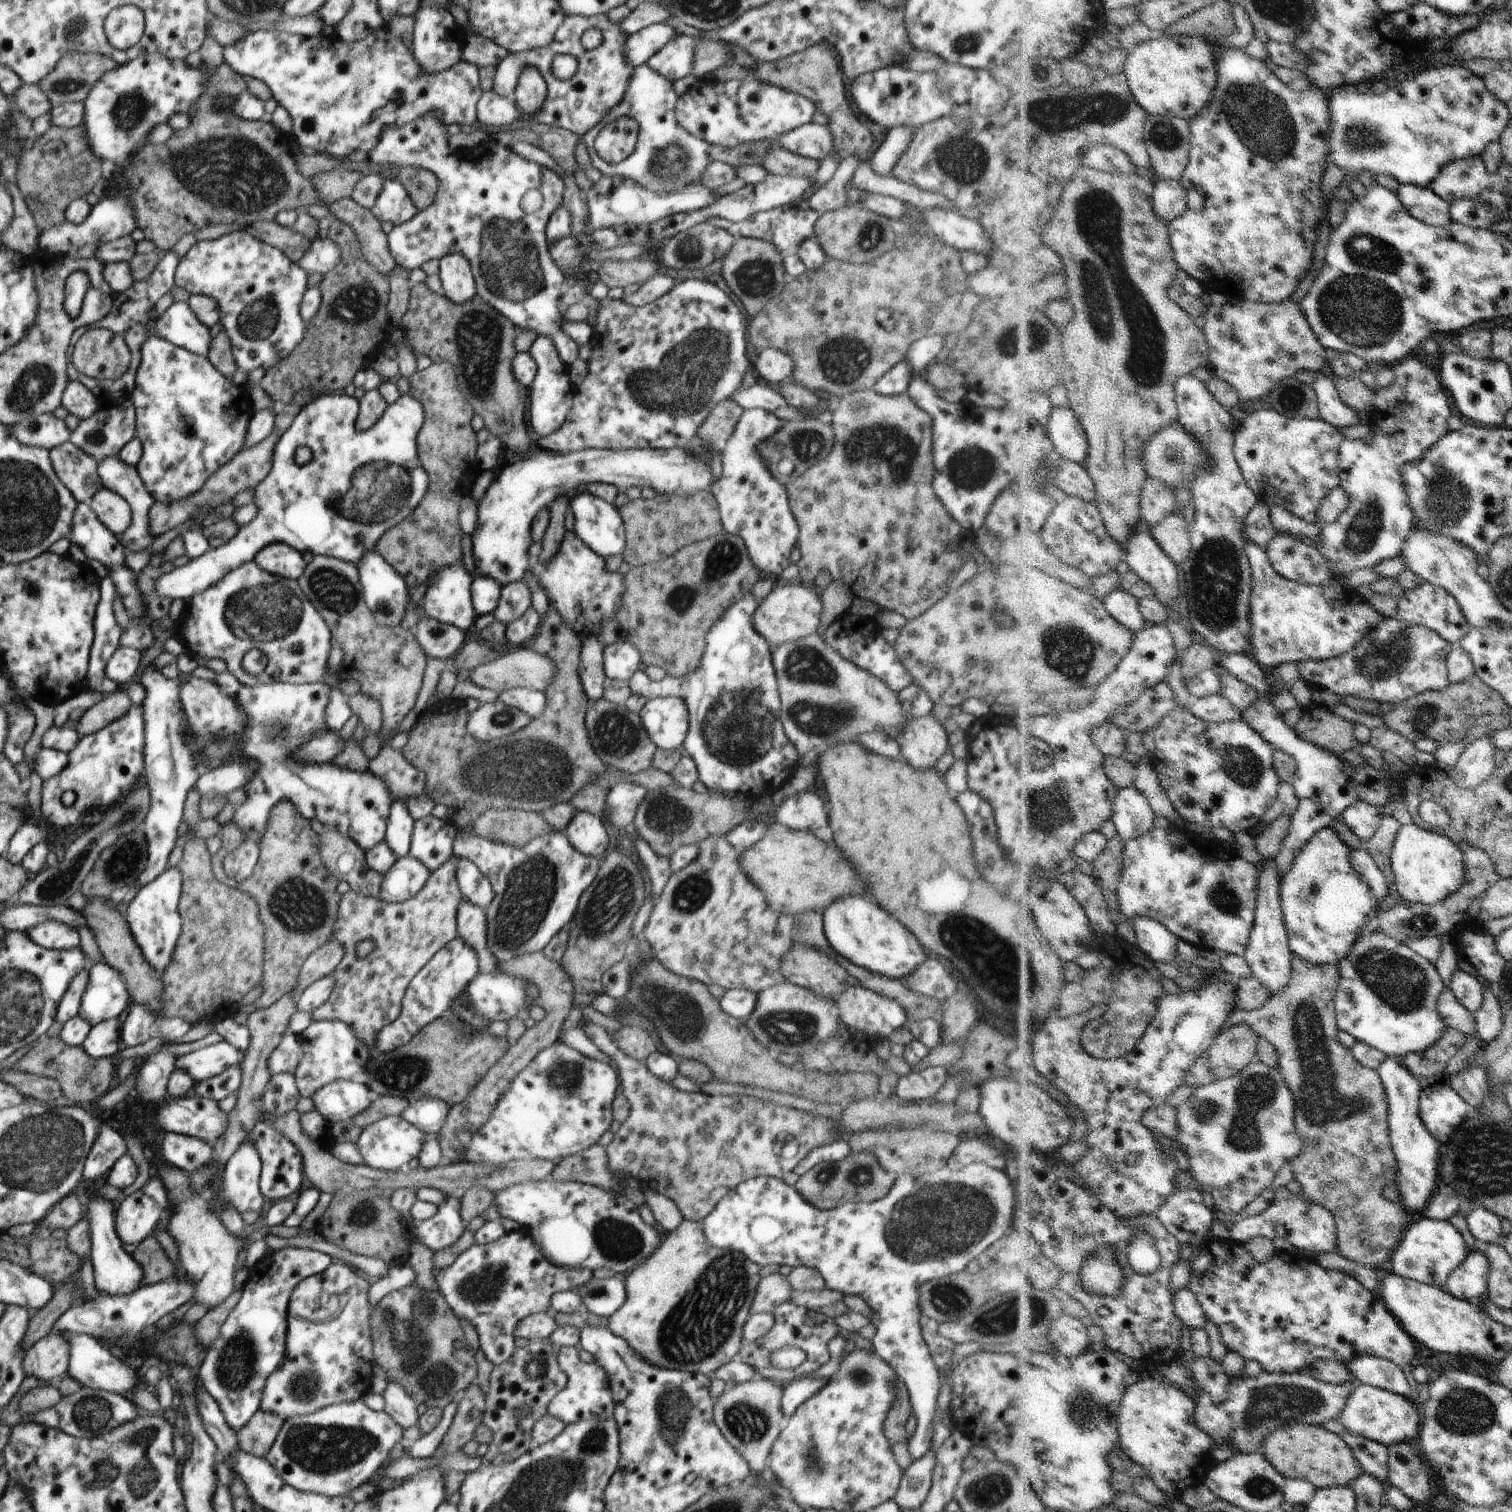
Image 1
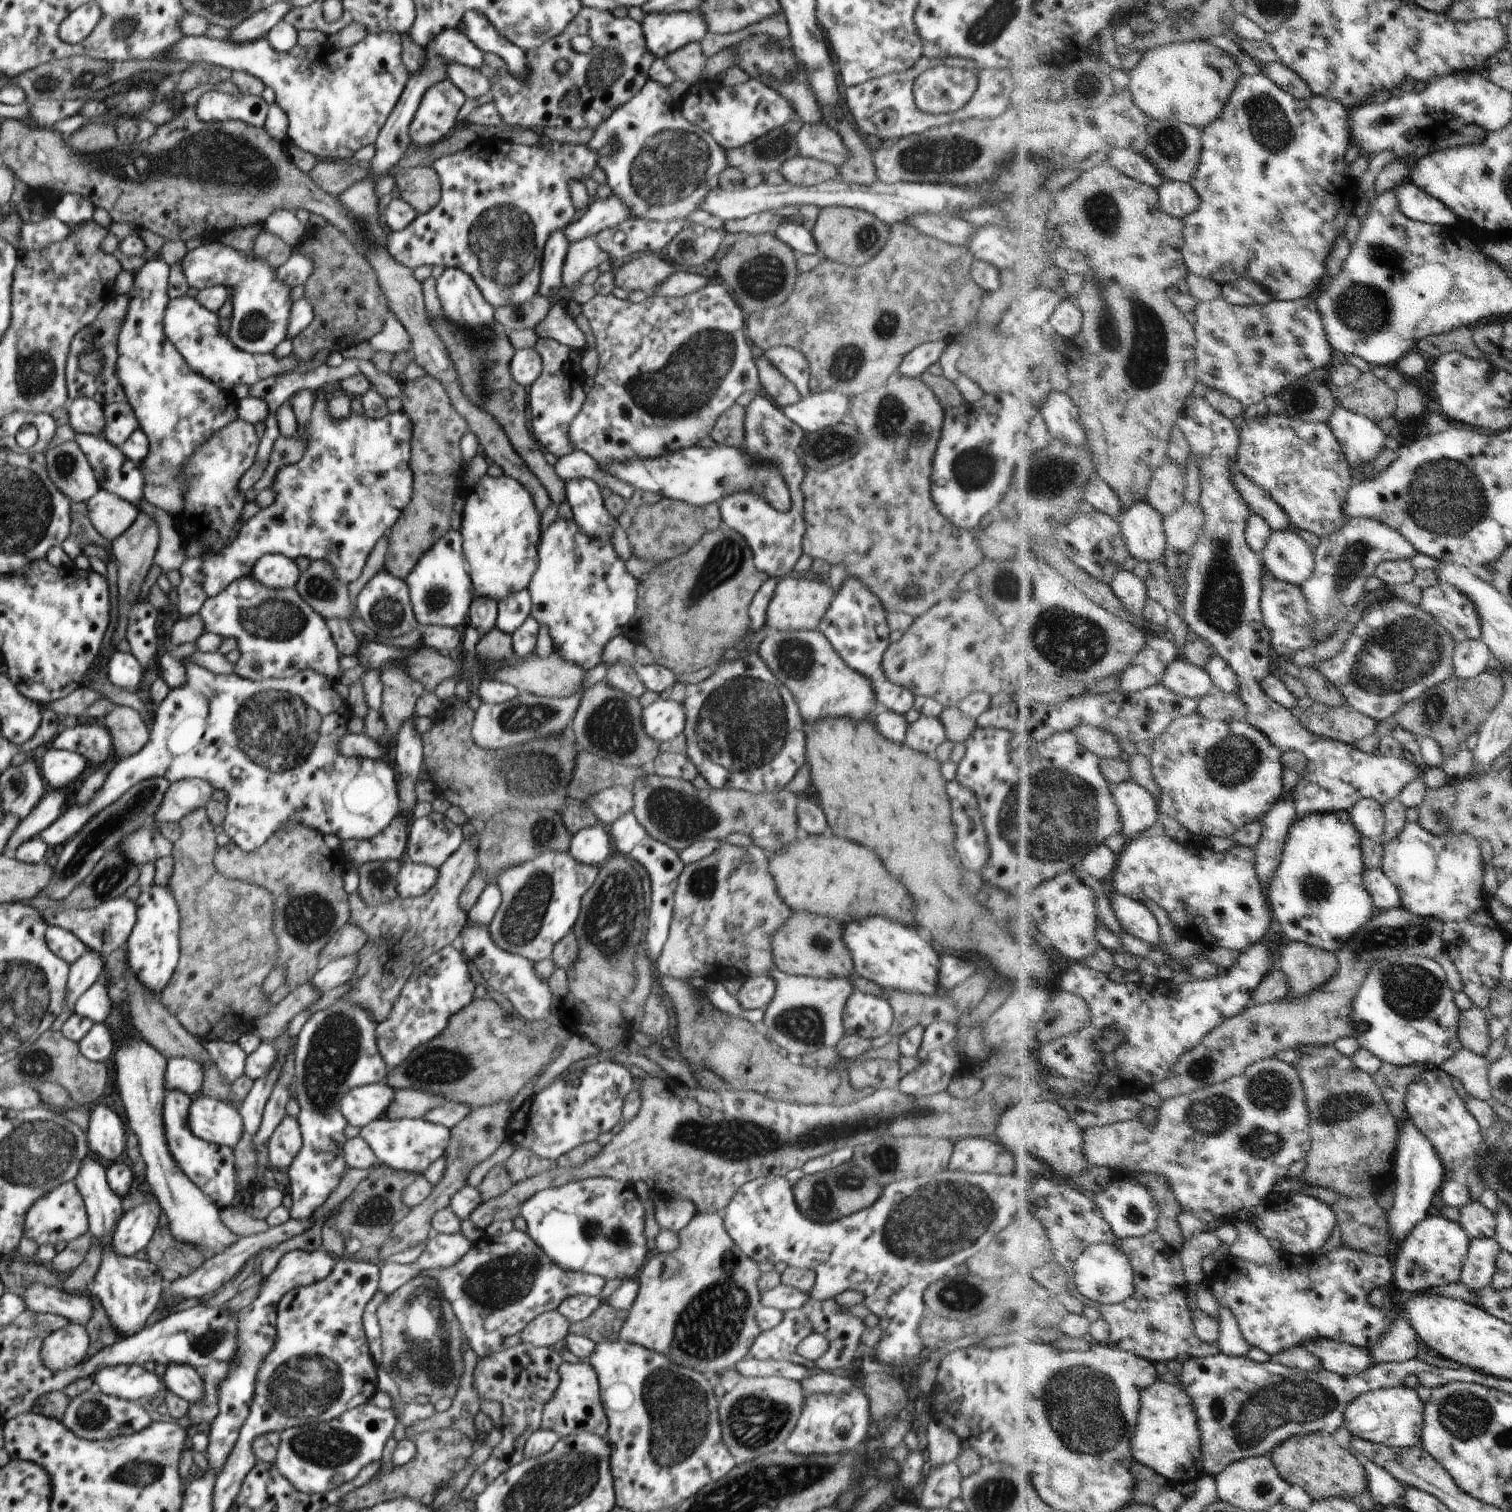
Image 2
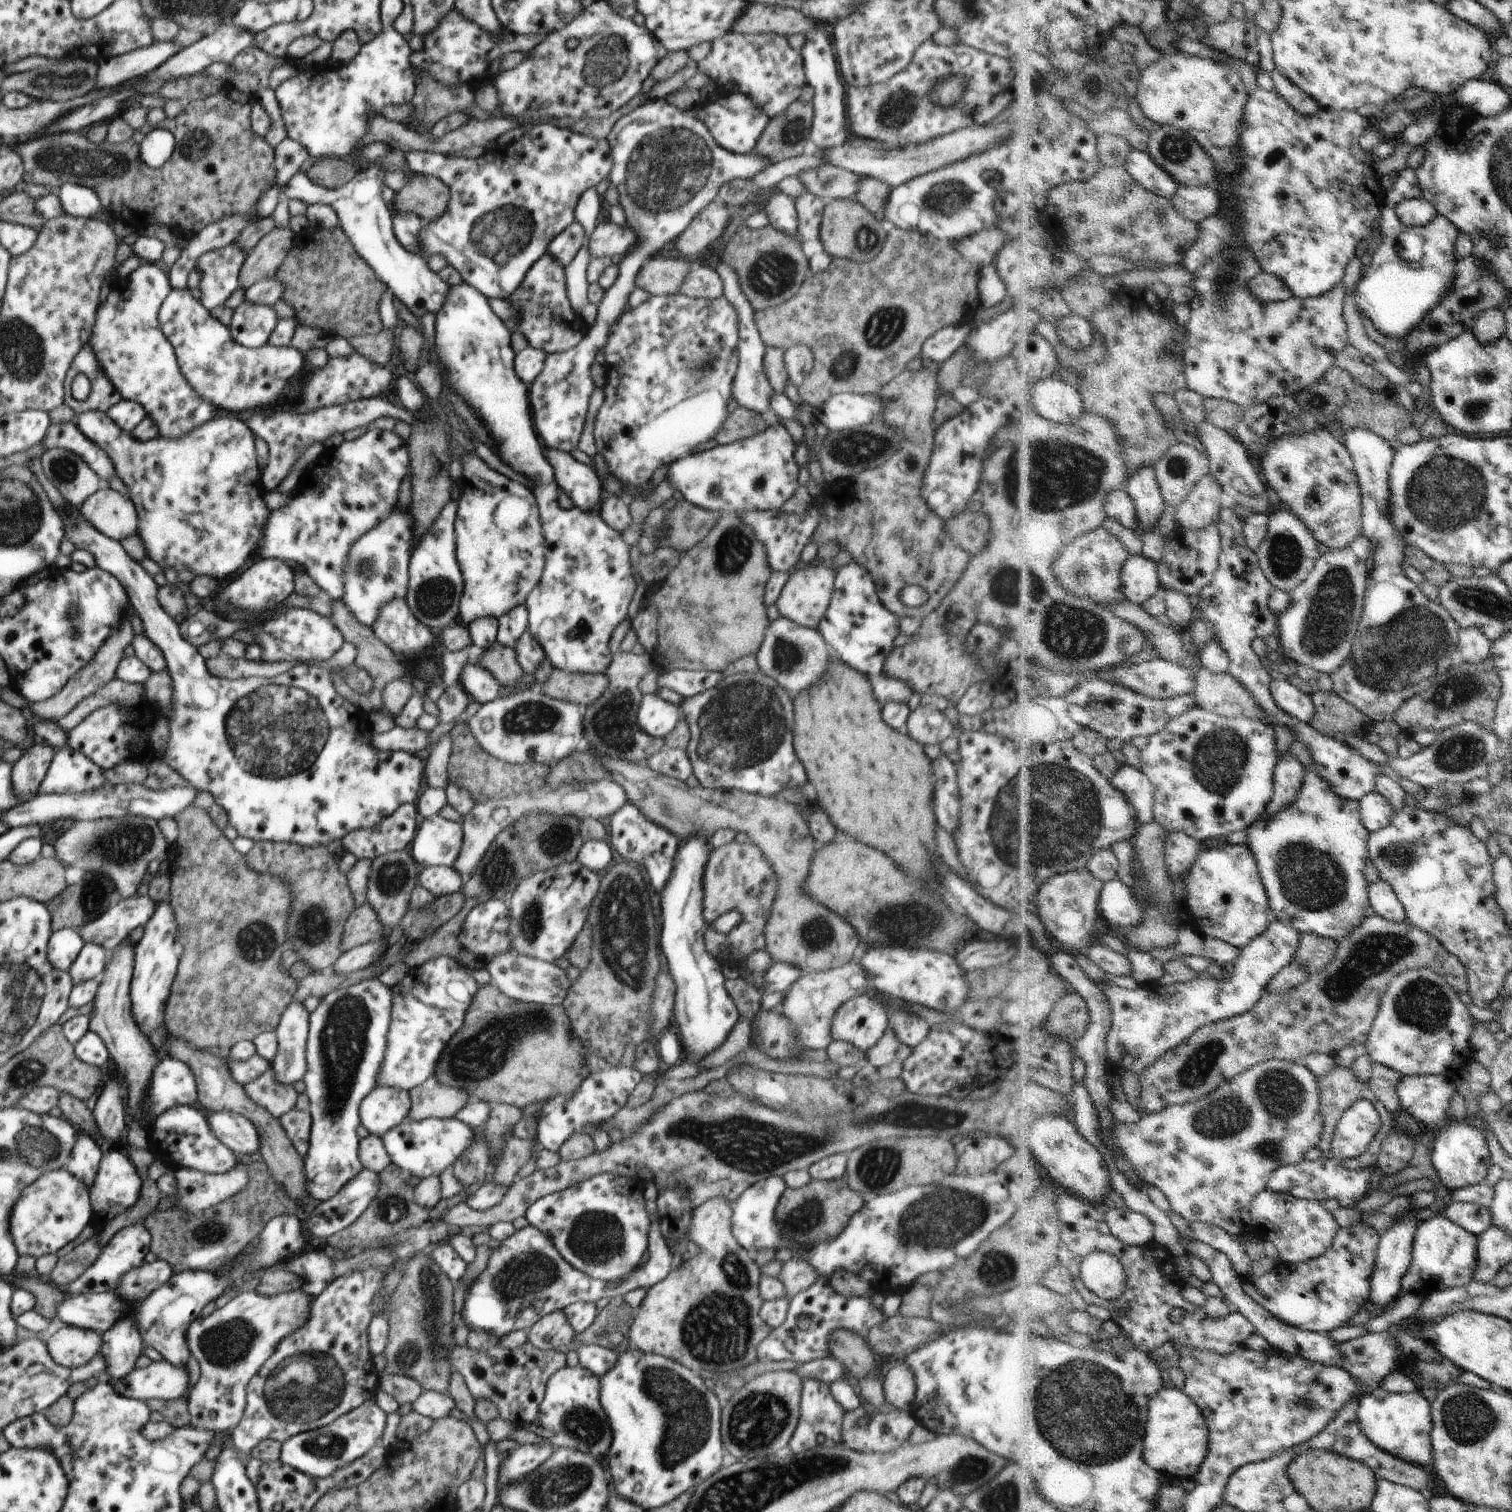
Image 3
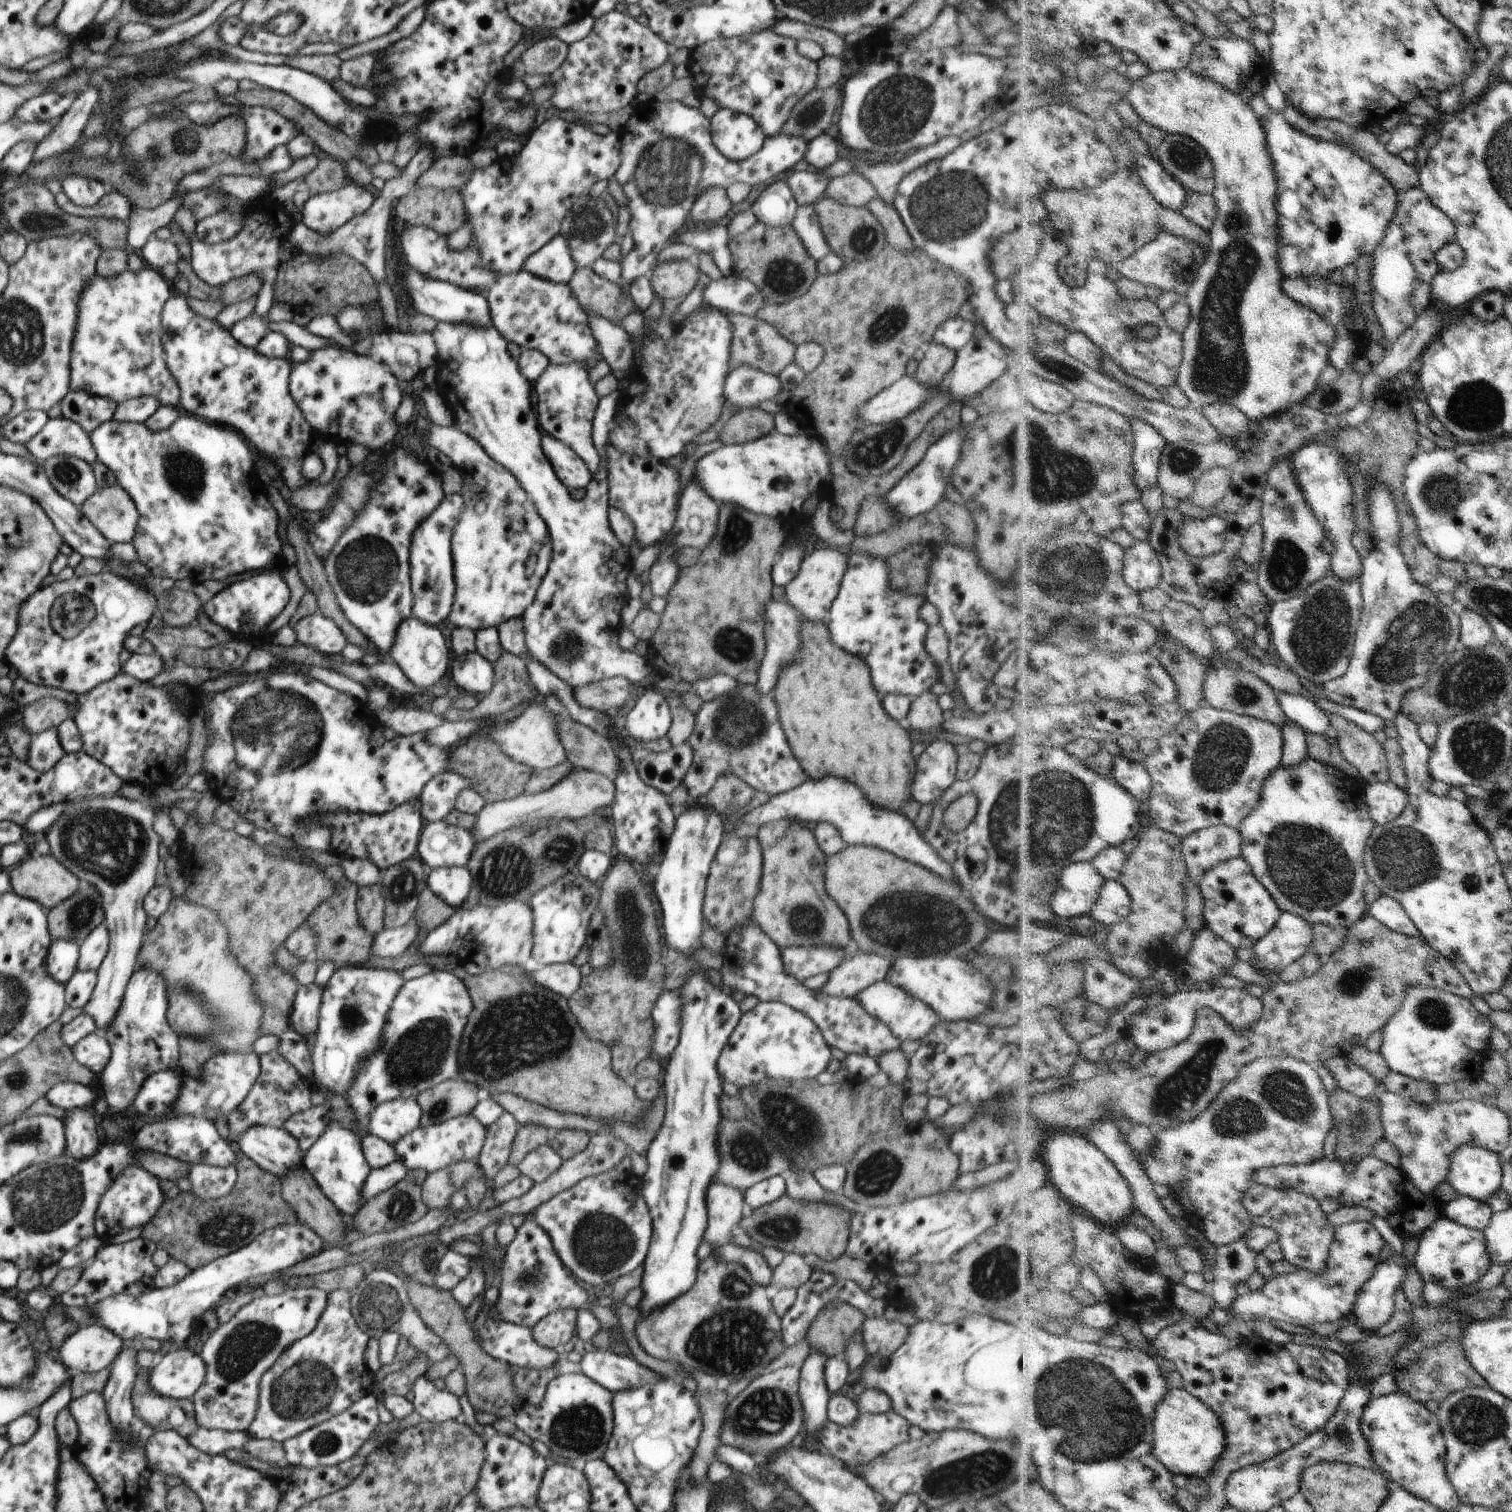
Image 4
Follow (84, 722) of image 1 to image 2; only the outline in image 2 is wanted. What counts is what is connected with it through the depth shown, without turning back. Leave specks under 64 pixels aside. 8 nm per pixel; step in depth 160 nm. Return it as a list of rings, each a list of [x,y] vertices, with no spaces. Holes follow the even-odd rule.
[[[116,705],[105,717],[105,726],[113,739],[114,756],[128,758],[140,752],[148,742],[149,732],[134,708]]]

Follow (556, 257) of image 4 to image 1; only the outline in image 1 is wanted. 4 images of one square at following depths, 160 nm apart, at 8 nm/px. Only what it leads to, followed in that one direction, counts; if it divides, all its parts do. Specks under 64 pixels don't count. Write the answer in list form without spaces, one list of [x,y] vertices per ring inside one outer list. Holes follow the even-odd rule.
[[[603,175],[586,195],[589,214],[588,226],[590,230],[620,225],[647,225],[676,213],[687,213],[705,209],[721,197],[715,195],[711,188],[700,184],[700,182],[673,193],[655,193],[646,190],[646,188],[630,179],[619,176],[608,177],[606,175]]]

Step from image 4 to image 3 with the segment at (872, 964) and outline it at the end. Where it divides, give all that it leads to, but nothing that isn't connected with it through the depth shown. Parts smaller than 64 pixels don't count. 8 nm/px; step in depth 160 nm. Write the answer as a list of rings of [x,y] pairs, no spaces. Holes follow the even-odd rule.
[[[851,961],[838,968],[803,972],[778,1009],[794,1025],[795,1035],[803,1048],[826,1049],[833,1041],[830,1023],[837,1008],[848,999],[869,993],[869,980],[868,971],[860,963]]]

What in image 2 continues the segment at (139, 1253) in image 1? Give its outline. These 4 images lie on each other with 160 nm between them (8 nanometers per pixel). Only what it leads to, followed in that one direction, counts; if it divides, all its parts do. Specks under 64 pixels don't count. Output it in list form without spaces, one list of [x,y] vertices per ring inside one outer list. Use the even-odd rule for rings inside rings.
[[[160,1226],[146,1246],[148,1260],[156,1264],[165,1283],[192,1274],[205,1262],[202,1250],[176,1240],[167,1226]]]

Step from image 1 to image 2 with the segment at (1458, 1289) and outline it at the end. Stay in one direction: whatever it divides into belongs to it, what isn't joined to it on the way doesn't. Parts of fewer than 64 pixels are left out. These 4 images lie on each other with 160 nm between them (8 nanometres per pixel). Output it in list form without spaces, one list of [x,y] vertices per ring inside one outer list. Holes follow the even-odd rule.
[[[1495,1238],[1472,1239],[1468,1258],[1462,1268],[1462,1283],[1473,1292],[1480,1292],[1491,1285],[1500,1252],[1502,1248]]]

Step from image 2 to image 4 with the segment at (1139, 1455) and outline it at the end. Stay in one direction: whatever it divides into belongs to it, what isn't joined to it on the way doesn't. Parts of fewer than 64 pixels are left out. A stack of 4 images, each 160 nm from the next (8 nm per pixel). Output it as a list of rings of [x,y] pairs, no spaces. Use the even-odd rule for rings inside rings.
[[[1173,1389],[1155,1418],[1156,1456],[1175,1474],[1209,1479],[1227,1449],[1227,1430],[1221,1416],[1189,1390]]]

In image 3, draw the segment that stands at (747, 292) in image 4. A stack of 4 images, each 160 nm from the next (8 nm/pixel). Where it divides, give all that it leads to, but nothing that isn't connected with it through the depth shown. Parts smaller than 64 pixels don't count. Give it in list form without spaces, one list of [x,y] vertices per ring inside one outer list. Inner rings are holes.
[[[692,261],[692,270],[685,276],[681,293],[695,299],[713,301],[723,296],[723,282],[715,269]]]

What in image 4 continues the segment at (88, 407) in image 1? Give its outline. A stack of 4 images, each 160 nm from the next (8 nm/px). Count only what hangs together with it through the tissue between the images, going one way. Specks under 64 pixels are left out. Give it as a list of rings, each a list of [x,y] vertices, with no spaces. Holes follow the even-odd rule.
[[[182,412],[174,421],[172,426],[161,431],[150,430],[144,423],[121,423],[114,419],[105,422],[95,428],[90,434],[89,439],[93,444],[97,454],[97,460],[106,465],[116,477],[116,484],[120,485],[135,502],[139,512],[137,531],[132,539],[133,547],[137,552],[137,560],[148,568],[154,576],[158,578],[172,578],[175,582],[179,580],[191,580],[195,584],[208,582],[208,580],[218,580],[224,582],[226,578],[238,576],[242,572],[250,570],[260,570],[268,564],[279,564],[282,559],[282,542],[278,537],[278,524],[280,518],[267,497],[266,485],[259,480],[259,474],[255,469],[255,462],[250,459],[250,452],[246,440],[232,427],[209,423],[204,419],[199,419],[194,415]]]

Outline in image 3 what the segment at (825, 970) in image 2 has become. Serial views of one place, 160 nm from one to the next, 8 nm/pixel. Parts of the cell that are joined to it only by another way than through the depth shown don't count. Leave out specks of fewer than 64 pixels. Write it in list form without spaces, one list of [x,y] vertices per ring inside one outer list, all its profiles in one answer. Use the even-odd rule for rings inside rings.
[[[596,754],[596,756],[609,773],[609,778],[624,788],[627,800],[632,801],[646,819],[654,821],[676,835],[679,842],[690,835],[704,835],[708,838],[717,830],[734,829],[736,832],[746,833],[749,840],[762,850],[778,878],[777,895],[763,930],[766,941],[765,949],[774,961],[785,962],[797,966],[802,972],[809,972],[838,968],[852,960],[852,954],[856,946],[860,944],[855,928],[846,919],[838,916],[823,904],[817,903],[803,891],[803,885],[810,872],[811,860],[818,852],[819,845],[810,832],[807,819],[800,815],[794,803],[778,800],[775,796],[765,797],[747,793],[736,787],[727,791],[707,789],[702,786],[691,788],[685,782],[661,775],[645,765],[610,755]]]

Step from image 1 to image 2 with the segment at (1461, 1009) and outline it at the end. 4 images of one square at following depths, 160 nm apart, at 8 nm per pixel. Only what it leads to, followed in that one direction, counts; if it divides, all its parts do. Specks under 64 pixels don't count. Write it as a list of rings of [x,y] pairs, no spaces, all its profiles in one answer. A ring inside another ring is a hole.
[[[1473,1007],[1464,1010],[1460,1016],[1460,1038],[1462,1047],[1478,1055],[1486,1055],[1490,1042],[1490,1028],[1488,1028],[1488,1012]]]

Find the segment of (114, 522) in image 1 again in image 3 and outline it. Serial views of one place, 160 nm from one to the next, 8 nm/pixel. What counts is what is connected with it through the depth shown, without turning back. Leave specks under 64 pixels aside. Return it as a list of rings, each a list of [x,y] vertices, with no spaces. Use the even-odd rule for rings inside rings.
[[[102,485],[79,507],[83,517],[100,533],[117,541],[136,534],[138,517],[132,499]]]

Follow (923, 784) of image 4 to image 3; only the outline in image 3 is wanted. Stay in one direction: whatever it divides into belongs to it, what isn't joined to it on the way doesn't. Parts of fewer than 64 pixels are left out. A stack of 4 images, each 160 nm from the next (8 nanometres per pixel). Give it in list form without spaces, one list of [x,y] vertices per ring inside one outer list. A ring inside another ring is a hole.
[[[944,753],[932,761],[934,766],[934,814],[938,824],[952,832],[958,825],[960,810],[957,766]]]

